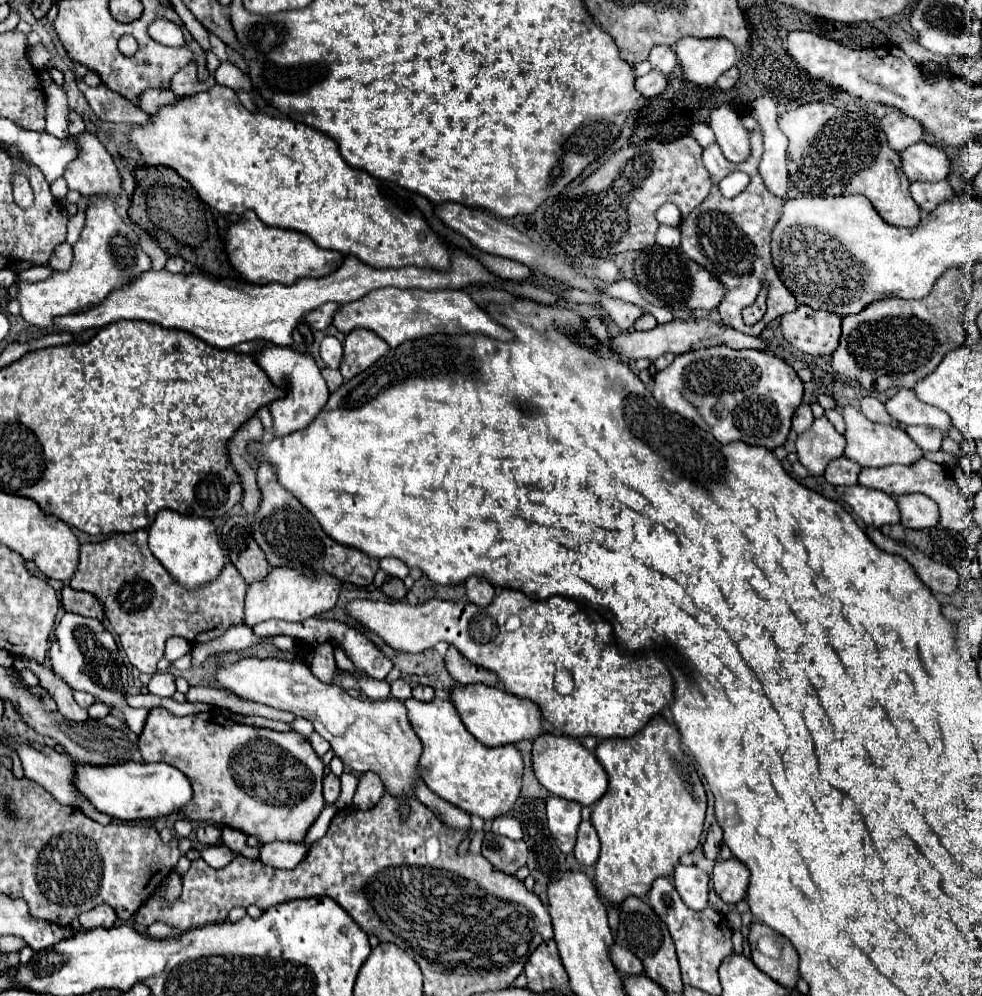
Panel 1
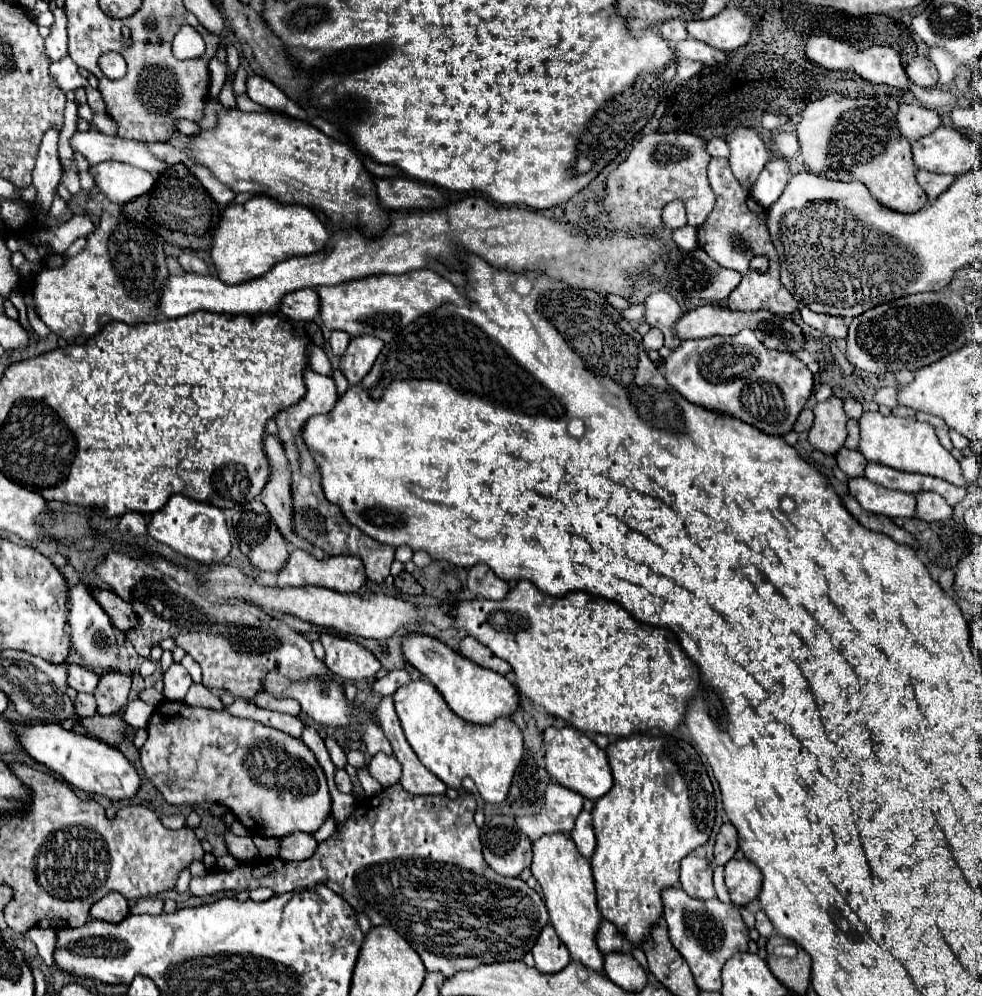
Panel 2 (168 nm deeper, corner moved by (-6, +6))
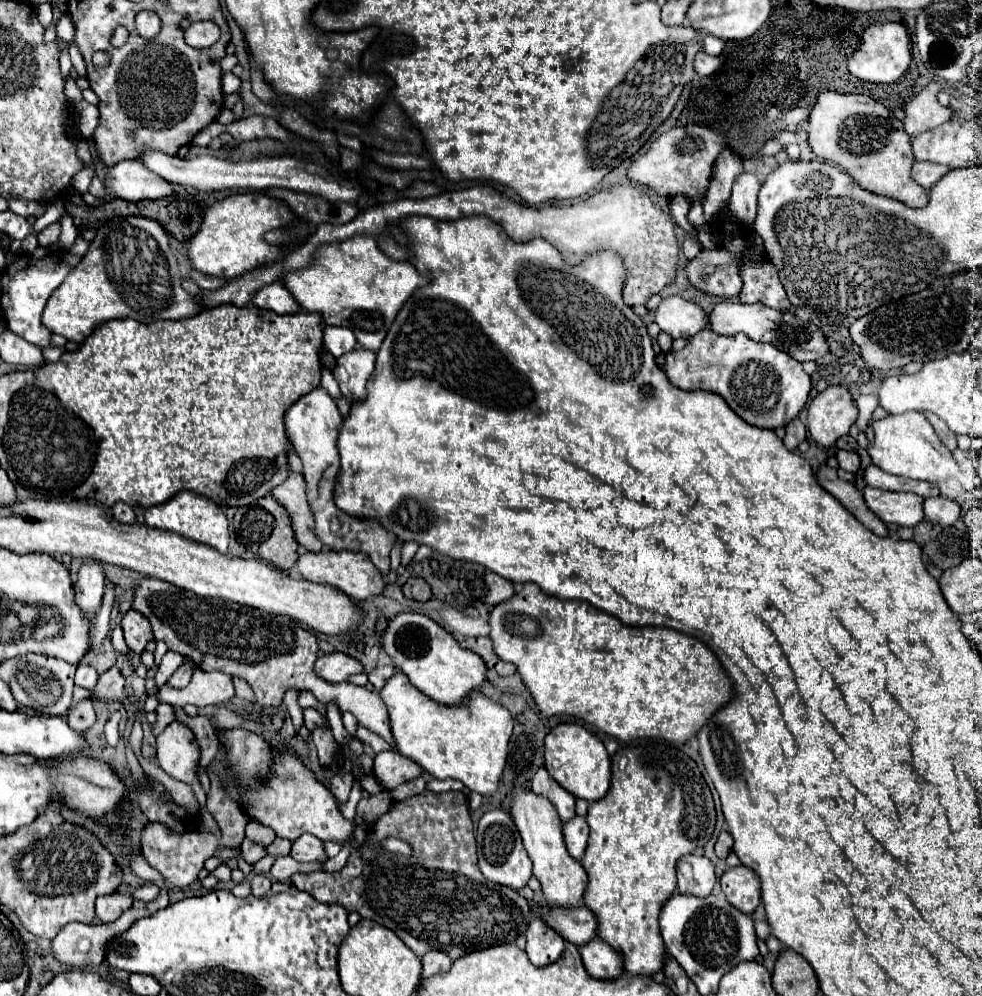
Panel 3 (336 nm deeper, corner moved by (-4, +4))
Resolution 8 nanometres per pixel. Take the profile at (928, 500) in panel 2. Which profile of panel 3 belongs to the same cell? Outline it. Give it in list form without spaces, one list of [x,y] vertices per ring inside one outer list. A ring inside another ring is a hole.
[[[932,497],[924,501],[926,519],[938,525],[954,525],[960,517],[960,505],[946,497]]]

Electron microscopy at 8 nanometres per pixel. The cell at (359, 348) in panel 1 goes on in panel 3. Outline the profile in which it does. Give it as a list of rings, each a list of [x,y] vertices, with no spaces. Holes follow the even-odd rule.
[[[362,347],[336,359],[334,375],[340,381],[338,385],[342,395],[350,403],[366,399],[366,381],[372,375],[372,371],[374,371],[374,353]]]

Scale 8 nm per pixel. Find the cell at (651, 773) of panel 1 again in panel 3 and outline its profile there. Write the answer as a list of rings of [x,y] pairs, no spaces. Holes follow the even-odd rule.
[[[646,741],[620,747],[614,753],[610,791],[604,799],[588,807],[586,823],[590,827],[590,839],[580,863],[590,877],[584,891],[584,905],[596,915],[598,937],[614,951],[622,953],[624,971],[654,975],[662,969],[666,949],[658,927],[658,915],[676,889],[676,861],[708,843],[714,833],[714,821],[716,811],[710,789],[696,763],[678,747],[666,741]]]

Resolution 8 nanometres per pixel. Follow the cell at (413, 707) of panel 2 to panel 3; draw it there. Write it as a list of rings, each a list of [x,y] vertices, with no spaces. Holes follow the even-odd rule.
[[[396,673],[386,681],[380,689],[380,699],[388,709],[398,753],[414,759],[432,777],[458,779],[470,791],[480,795],[492,795],[498,789],[514,727],[506,707],[492,701],[478,689],[472,689],[468,693],[468,701],[462,701],[460,705],[442,705],[412,687],[404,673]]]

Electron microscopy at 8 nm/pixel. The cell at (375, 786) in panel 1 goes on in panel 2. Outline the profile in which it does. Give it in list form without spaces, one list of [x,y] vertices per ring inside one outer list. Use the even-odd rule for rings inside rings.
[[[378,753],[372,757],[370,765],[368,765],[370,775],[382,785],[382,787],[392,787],[400,781],[400,763],[394,757],[388,757],[384,753]]]

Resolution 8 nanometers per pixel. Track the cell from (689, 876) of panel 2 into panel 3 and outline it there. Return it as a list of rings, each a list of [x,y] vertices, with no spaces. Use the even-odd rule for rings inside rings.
[[[684,855],[676,865],[678,875],[678,889],[680,893],[688,893],[694,897],[706,897],[712,893],[716,885],[714,865],[704,855]]]

